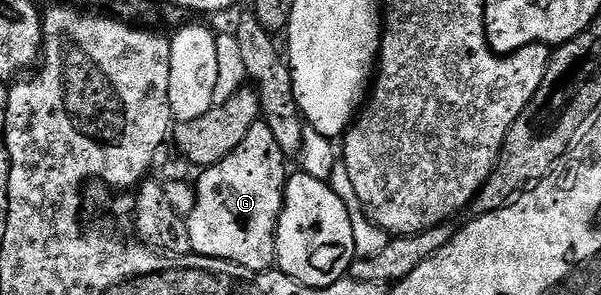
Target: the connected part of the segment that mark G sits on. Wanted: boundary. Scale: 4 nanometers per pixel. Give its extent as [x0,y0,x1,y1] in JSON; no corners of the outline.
[186,119,284,273]

